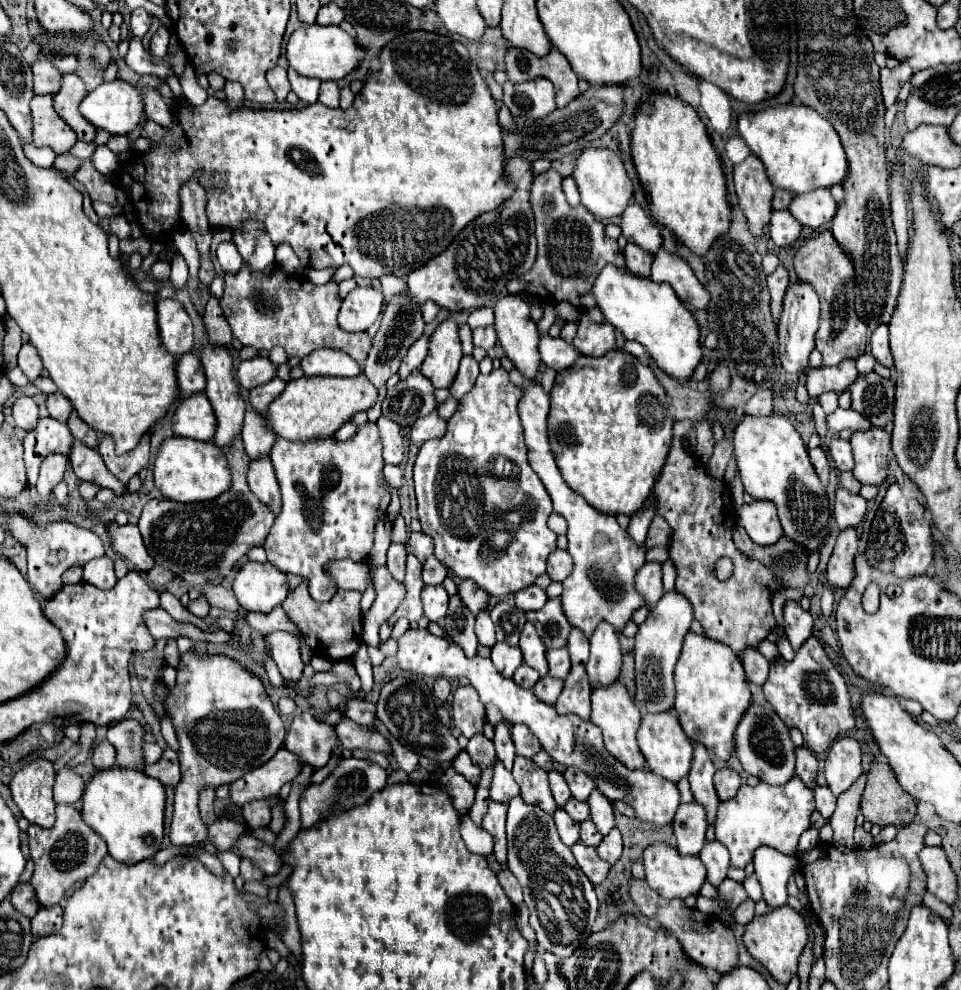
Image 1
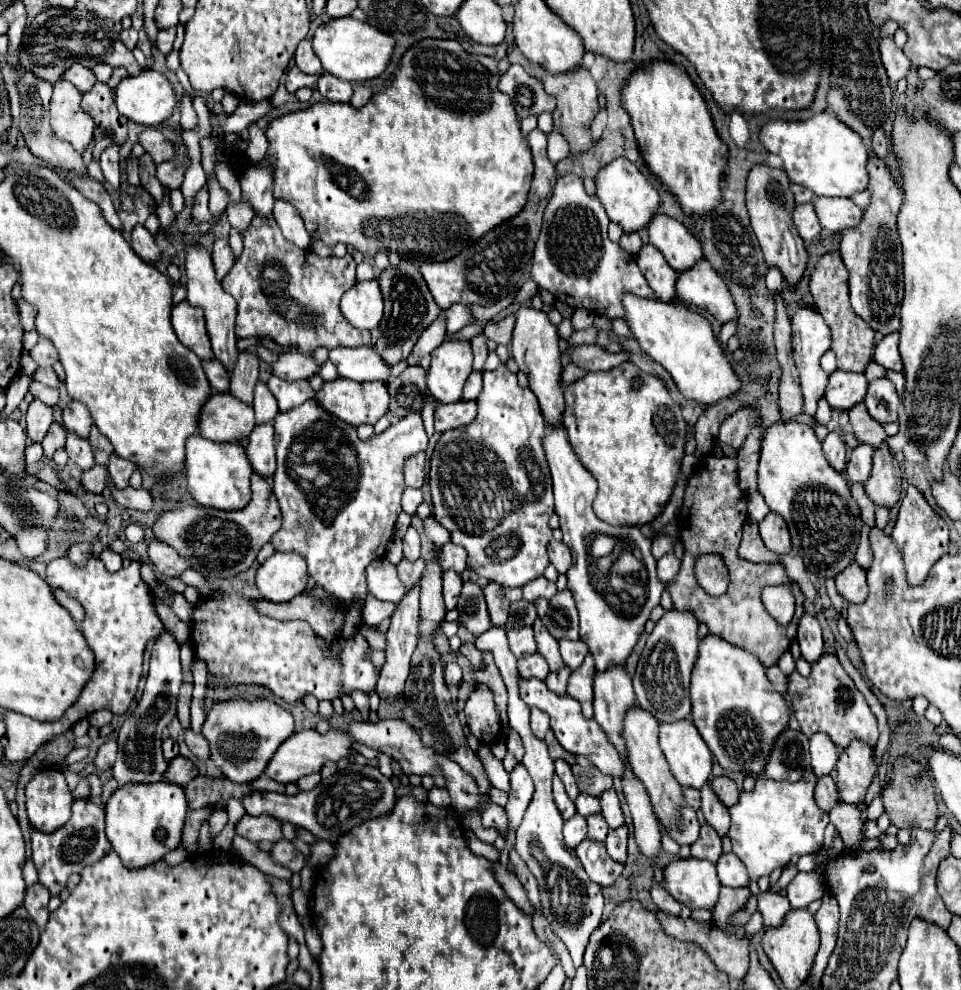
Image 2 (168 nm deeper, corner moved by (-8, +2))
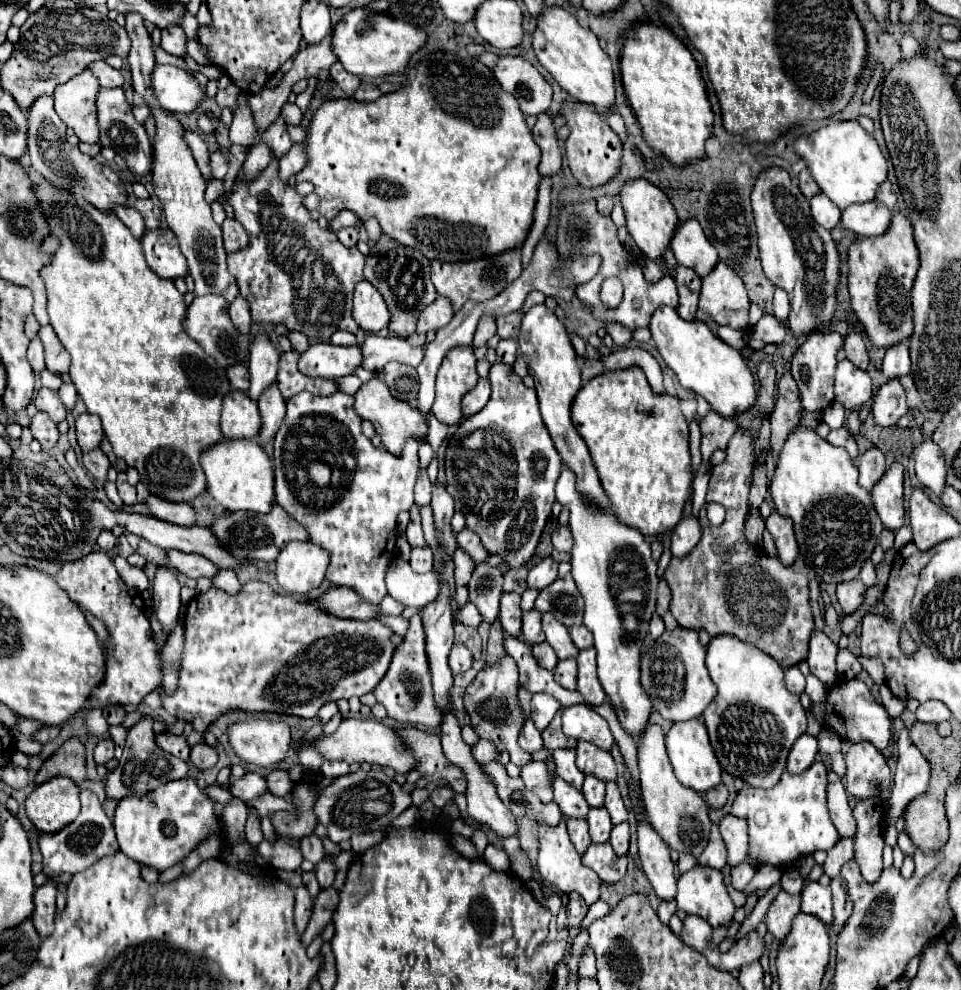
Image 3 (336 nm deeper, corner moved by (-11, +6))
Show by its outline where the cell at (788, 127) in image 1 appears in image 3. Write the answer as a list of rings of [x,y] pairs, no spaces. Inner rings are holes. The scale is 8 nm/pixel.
[[[849,120],[849,122],[831,122],[829,126],[813,132],[811,136],[799,138],[795,142],[795,152],[809,166],[813,178],[821,186],[821,192],[827,194],[841,210],[851,206],[851,204],[857,204],[857,202],[871,202],[871,200],[875,200],[877,188],[887,180],[887,160],[885,160],[883,152],[879,150],[877,140],[871,134],[867,134],[855,120]]]

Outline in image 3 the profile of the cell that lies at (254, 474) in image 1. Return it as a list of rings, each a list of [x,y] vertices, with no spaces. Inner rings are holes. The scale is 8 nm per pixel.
[[[271,384],[271,388],[267,388],[267,392],[263,392],[263,396],[259,396],[257,404],[259,404],[261,418],[263,418],[259,442],[261,442],[261,446],[265,446],[269,440],[273,440],[279,424],[285,418],[285,400],[283,400],[277,384]]]

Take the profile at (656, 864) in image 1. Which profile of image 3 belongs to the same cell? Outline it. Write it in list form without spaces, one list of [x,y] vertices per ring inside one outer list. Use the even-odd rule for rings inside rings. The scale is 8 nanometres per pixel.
[[[697,866],[685,872],[677,882],[677,908],[707,920],[713,928],[733,922],[735,904],[721,880],[721,872]]]

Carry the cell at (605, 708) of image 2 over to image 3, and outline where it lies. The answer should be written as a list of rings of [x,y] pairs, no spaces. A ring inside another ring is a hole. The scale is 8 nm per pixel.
[[[639,822],[639,858],[643,870],[659,900],[673,900],[677,892],[675,864],[669,858],[669,848],[649,822]]]

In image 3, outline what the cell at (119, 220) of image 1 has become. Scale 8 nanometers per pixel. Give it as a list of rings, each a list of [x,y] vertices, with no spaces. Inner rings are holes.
[[[165,228],[147,230],[141,244],[147,262],[161,278],[175,280],[175,278],[185,278],[189,274],[187,260],[181,254],[177,236],[171,230]]]

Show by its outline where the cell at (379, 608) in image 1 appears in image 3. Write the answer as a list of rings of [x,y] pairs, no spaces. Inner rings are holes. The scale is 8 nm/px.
[[[429,546],[413,548],[409,564],[411,564],[411,568],[415,572],[431,572],[433,570],[433,554],[431,554],[431,548]]]

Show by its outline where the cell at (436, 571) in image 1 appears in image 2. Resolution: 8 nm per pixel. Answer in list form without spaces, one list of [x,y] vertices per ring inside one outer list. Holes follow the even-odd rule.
[[[444,544],[438,552],[438,564],[440,568],[446,570],[454,570],[454,572],[464,572],[466,570],[466,554],[464,548],[456,546],[456,544]]]

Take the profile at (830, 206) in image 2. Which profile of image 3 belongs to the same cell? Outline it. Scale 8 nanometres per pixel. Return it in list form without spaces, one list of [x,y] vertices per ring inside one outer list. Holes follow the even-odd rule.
[[[873,200],[843,210],[841,224],[859,236],[881,236],[891,224],[891,214],[893,212],[885,204]]]

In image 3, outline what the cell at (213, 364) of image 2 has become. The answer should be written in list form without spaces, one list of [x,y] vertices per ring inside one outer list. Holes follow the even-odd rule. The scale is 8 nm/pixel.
[[[237,364],[237,366],[229,368],[227,376],[229,376],[231,388],[241,390],[241,392],[247,392],[247,384],[249,384],[249,372],[247,372],[247,366],[245,366],[245,364]]]

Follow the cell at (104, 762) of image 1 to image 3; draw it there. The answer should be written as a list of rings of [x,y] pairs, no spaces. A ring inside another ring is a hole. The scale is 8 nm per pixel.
[[[111,738],[101,740],[101,742],[95,746],[95,762],[97,762],[97,764],[107,764],[109,760],[113,760],[113,750],[115,750],[115,744],[113,744]]]

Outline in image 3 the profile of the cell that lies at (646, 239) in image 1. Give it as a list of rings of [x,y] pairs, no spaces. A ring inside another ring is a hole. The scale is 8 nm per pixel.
[[[687,220],[677,228],[671,240],[671,250],[681,266],[695,270],[701,278],[719,262],[719,254],[705,238],[697,220]]]

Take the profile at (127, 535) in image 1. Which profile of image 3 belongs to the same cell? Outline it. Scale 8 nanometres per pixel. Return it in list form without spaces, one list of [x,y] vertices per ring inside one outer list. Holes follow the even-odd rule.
[[[169,550],[167,558],[169,558],[169,564],[177,572],[183,572],[189,578],[201,578],[201,576],[213,578],[219,572],[219,568],[215,564],[211,564],[211,560],[207,560],[205,556],[199,556],[199,554],[185,554],[179,550]]]

